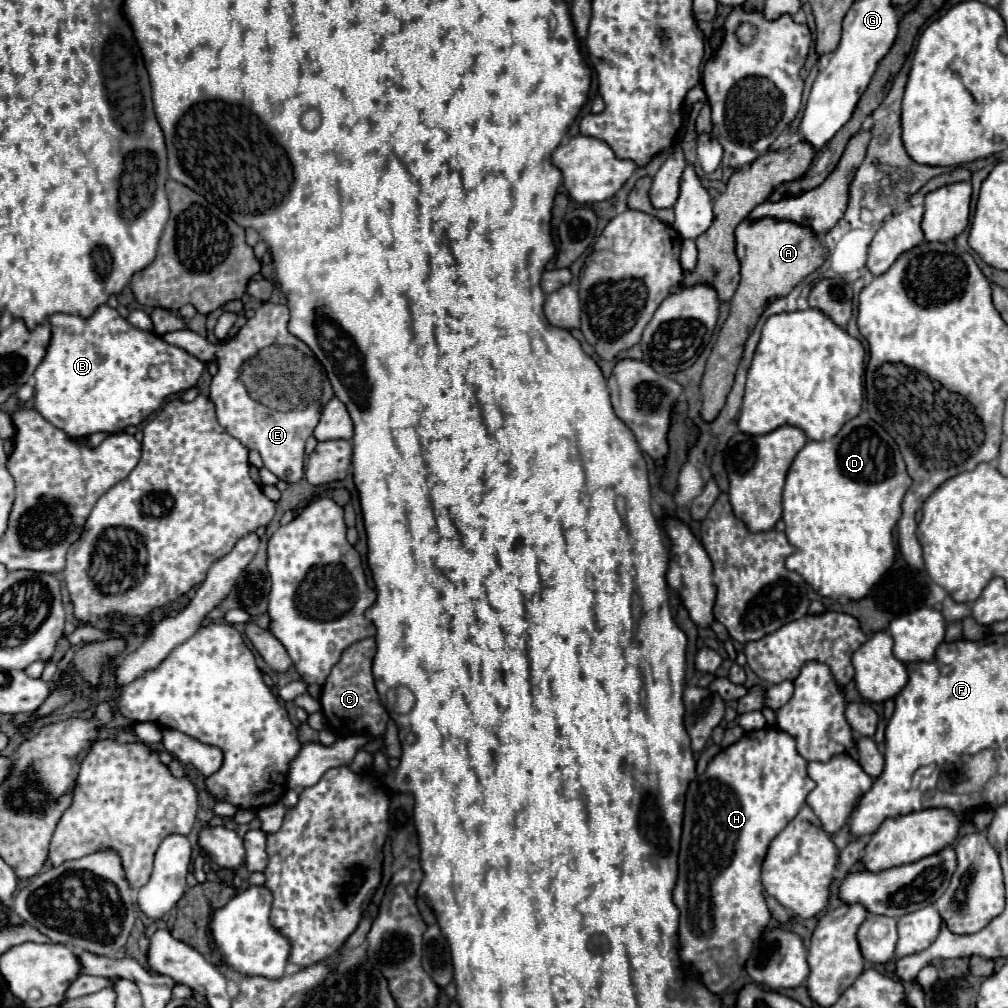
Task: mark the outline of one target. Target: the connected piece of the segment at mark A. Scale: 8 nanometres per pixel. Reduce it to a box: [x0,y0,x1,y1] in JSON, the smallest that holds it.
[702,217,826,421]

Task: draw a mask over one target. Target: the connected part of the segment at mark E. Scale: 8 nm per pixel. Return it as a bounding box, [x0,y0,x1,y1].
[162,303,330,483]

